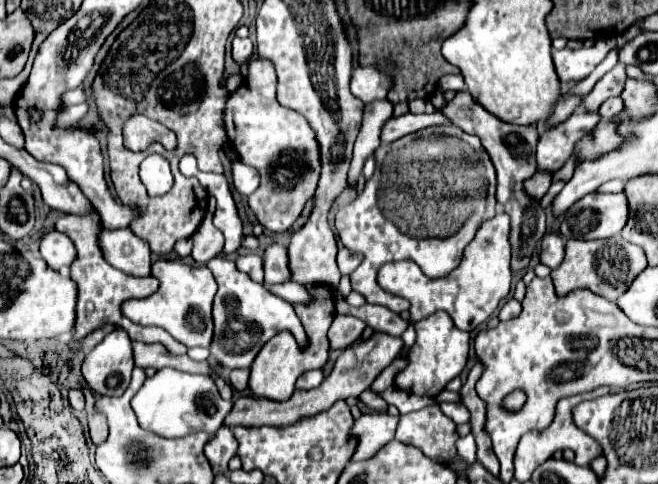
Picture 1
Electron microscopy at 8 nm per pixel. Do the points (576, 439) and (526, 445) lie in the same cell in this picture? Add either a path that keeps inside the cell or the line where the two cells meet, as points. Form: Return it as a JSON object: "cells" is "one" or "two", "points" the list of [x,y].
{"cells":"one","points":[[551,442]]}

